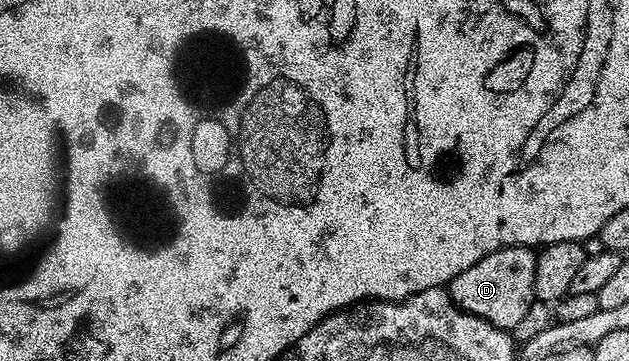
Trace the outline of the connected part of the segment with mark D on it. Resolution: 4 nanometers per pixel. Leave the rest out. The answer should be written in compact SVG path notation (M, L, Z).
M505 247L480 257L476 265L464 269L448 285L450 296L461 311L472 313L484 321L513 332L526 319L530 306L535 306L536 261L538 256L533 247Z

